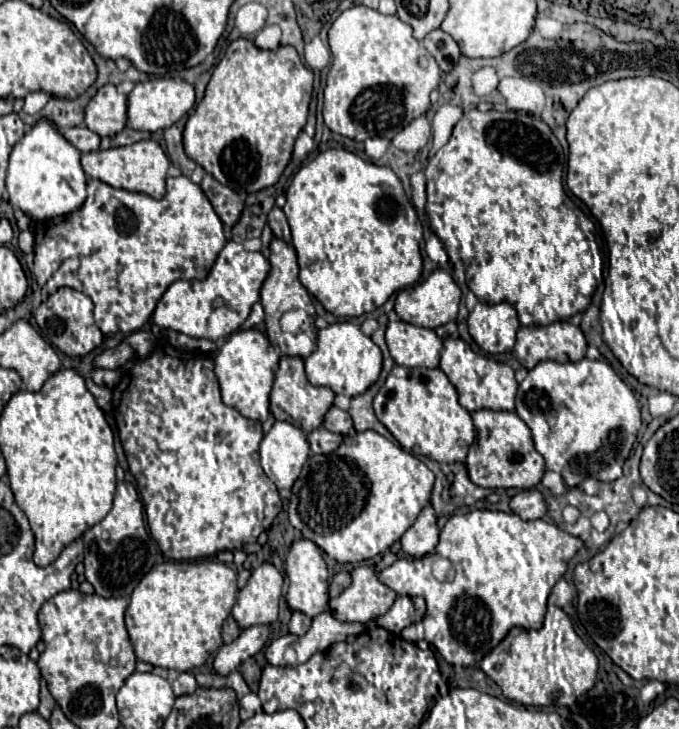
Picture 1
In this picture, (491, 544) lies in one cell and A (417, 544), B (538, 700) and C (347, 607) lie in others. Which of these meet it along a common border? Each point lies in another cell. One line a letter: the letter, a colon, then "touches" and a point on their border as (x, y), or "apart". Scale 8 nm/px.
A: touches (428, 552)
B: touches (522, 626)
C: touches (386, 584)

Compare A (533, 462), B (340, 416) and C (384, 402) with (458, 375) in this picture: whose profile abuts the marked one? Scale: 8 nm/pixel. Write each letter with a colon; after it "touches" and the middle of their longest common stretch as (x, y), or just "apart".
A: touches (493, 409)
B: apart
C: touches (455, 390)

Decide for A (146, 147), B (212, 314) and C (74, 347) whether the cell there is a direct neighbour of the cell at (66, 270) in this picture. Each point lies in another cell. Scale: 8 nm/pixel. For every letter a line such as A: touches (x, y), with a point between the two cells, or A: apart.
A: touches (132, 190)
B: touches (186, 279)
C: touches (91, 302)

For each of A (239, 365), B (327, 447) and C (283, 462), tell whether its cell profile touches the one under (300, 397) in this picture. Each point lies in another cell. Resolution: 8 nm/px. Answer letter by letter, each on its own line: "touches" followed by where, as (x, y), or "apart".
A: touches (272, 384)
B: touches (315, 429)
C: touches (293, 424)

